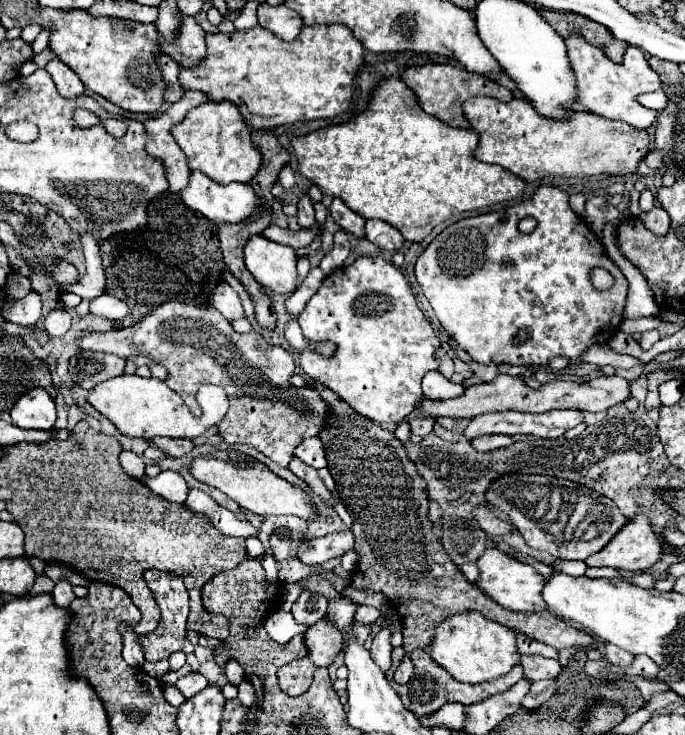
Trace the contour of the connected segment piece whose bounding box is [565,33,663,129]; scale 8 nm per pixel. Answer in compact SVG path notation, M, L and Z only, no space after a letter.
M571 33L571 37L565 37L565 45L567 45L571 69L575 73L575 83L577 83L575 103L577 105L601 117L625 121L637 129L647 129L657 119L655 109L647 109L639 103L641 95L663 91L663 83L659 75L651 69L641 49L635 49L633 45L629 45L623 61L615 63L609 57L605 57L603 49L589 45L583 37L579 37L579 33Z

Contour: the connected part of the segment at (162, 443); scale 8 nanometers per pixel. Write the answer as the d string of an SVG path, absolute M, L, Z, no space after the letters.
M165 437L149 439L149 445L161 449L167 457L183 457L195 447L193 441L189 441L189 439L169 439L169 437L167 439Z

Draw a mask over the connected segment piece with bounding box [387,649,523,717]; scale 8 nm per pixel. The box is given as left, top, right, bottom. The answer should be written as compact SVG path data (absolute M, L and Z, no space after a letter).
M415 649L415 651L411 653L411 661L413 661L413 665L415 665L415 671L413 671L413 677L411 677L411 681L409 681L407 685L397 685L397 683L395 683L395 679L393 679L395 661L393 661L391 669L387 671L387 681L389 681L389 685L391 685L393 689L401 691L401 695L413 695L413 713L415 713L417 717L435 713L435 711L437 711L441 705L445 705L445 703L455 703L455 701L459 701L459 703L463 703L463 705L471 705L471 703L483 701L483 699L487 699L487 697L491 697L491 695L495 695L495 693L501 693L501 691L511 689L511 687L523 677L523 667L517 665L511 673L507 673L507 675L491 681L491 683L485 683L485 685L463 685L463 683L455 681L441 665L435 665L435 661L431 661L431 655L429 655L425 649Z

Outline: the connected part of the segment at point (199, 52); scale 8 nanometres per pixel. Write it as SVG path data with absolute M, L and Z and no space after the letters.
M185 17L181 33L177 35L177 47L163 45L163 39L159 37L159 45L163 51L167 51L179 65L197 67L203 57L207 57L207 45L205 45L205 31L193 17Z

